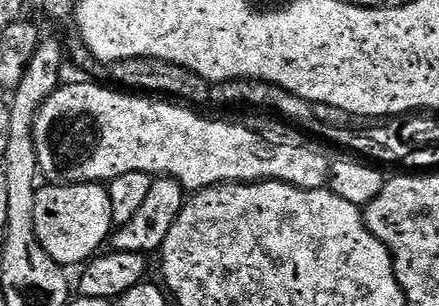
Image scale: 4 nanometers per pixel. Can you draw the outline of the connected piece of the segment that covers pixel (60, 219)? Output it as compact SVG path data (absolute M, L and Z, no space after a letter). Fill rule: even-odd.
M58 183L41 186L34 201L34 229L42 249L63 268L71 269L75 263L87 264L103 248L100 246L109 242L114 230L107 186L98 183Z

